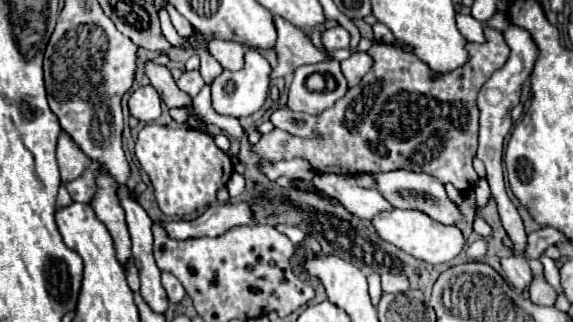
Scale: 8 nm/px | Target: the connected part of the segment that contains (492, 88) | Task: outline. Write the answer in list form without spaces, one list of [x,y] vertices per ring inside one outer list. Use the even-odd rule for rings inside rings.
[[[513,25],[507,27],[507,31],[503,33],[503,39],[505,39],[505,43],[509,45],[511,55],[509,55],[507,63],[503,65],[503,69],[499,69],[497,73],[493,73],[493,77],[481,87],[479,97],[477,97],[477,107],[479,107],[479,111],[481,111],[481,131],[479,131],[479,151],[477,151],[477,157],[485,163],[487,179],[489,179],[489,185],[491,185],[491,195],[493,195],[493,199],[495,199],[497,205],[499,205],[501,223],[503,223],[509,239],[513,241],[513,255],[521,255],[521,257],[527,261],[533,279],[537,279],[537,277],[543,277],[543,267],[541,267],[539,259],[531,259],[531,257],[527,255],[527,235],[525,235],[525,231],[523,231],[521,217],[517,215],[511,199],[509,199],[507,193],[505,193],[503,173],[501,173],[503,141],[505,141],[505,135],[509,133],[511,125],[513,125],[511,109],[519,103],[521,85],[527,81],[527,77],[529,77],[529,73],[531,73],[531,69],[533,69],[533,61],[535,61],[535,57],[537,57],[537,47],[533,45],[533,39],[529,37],[529,33],[525,33],[523,29],[513,29]]]

